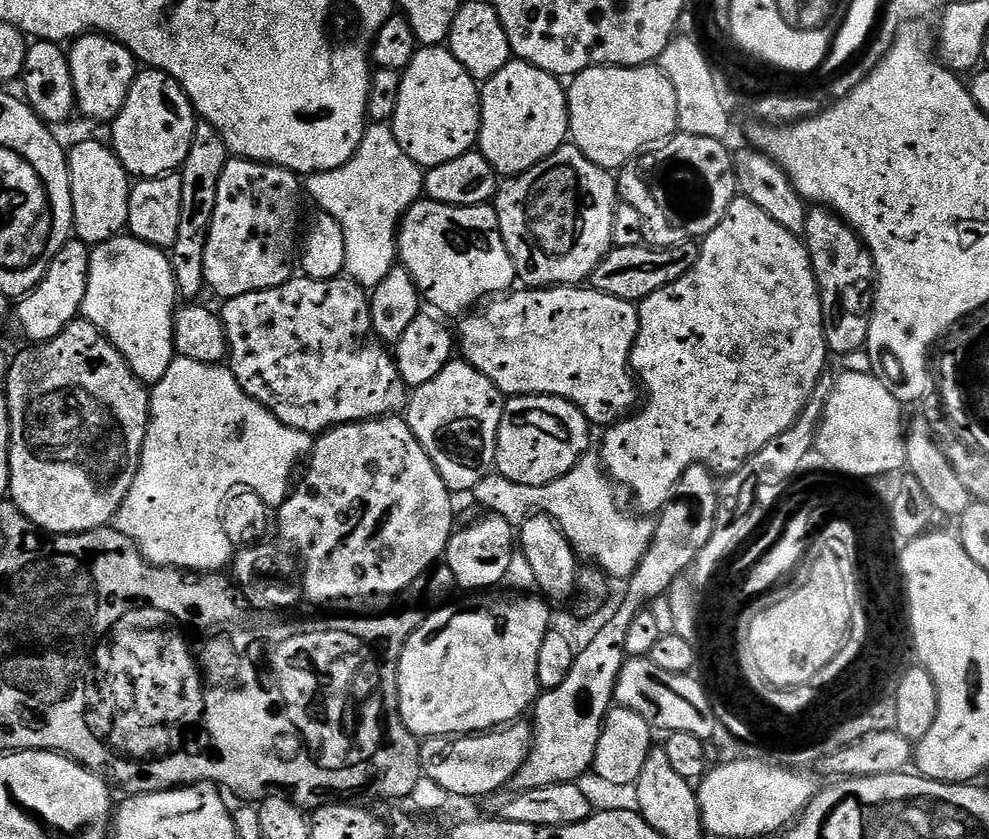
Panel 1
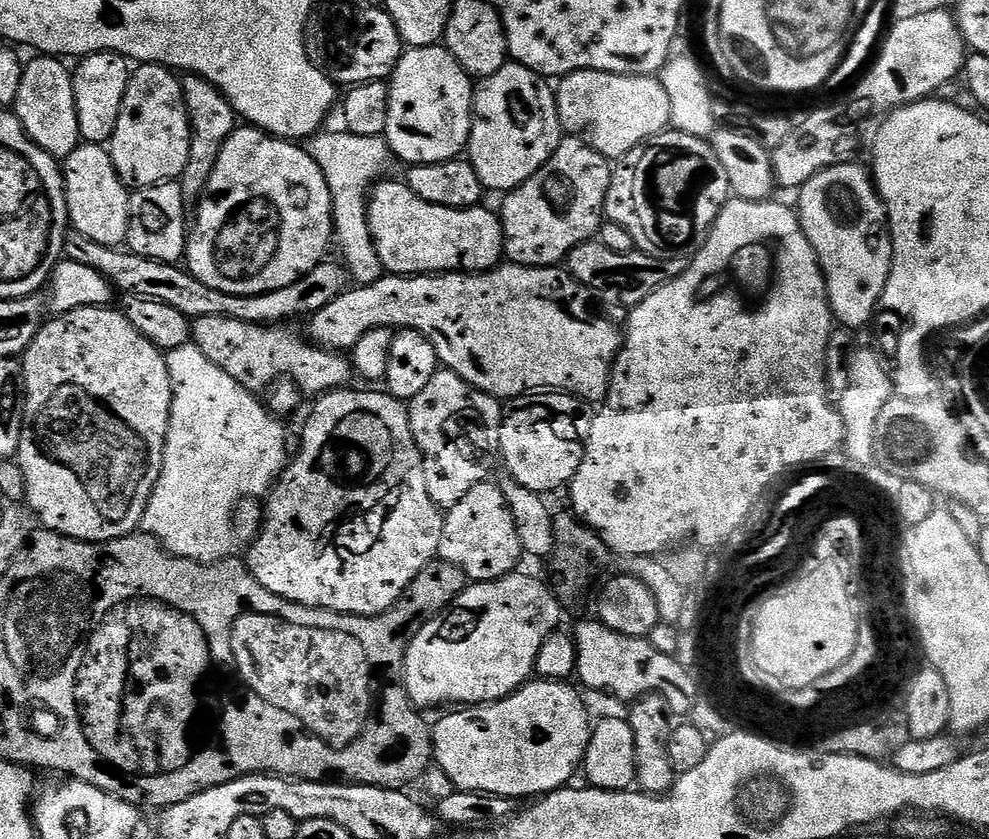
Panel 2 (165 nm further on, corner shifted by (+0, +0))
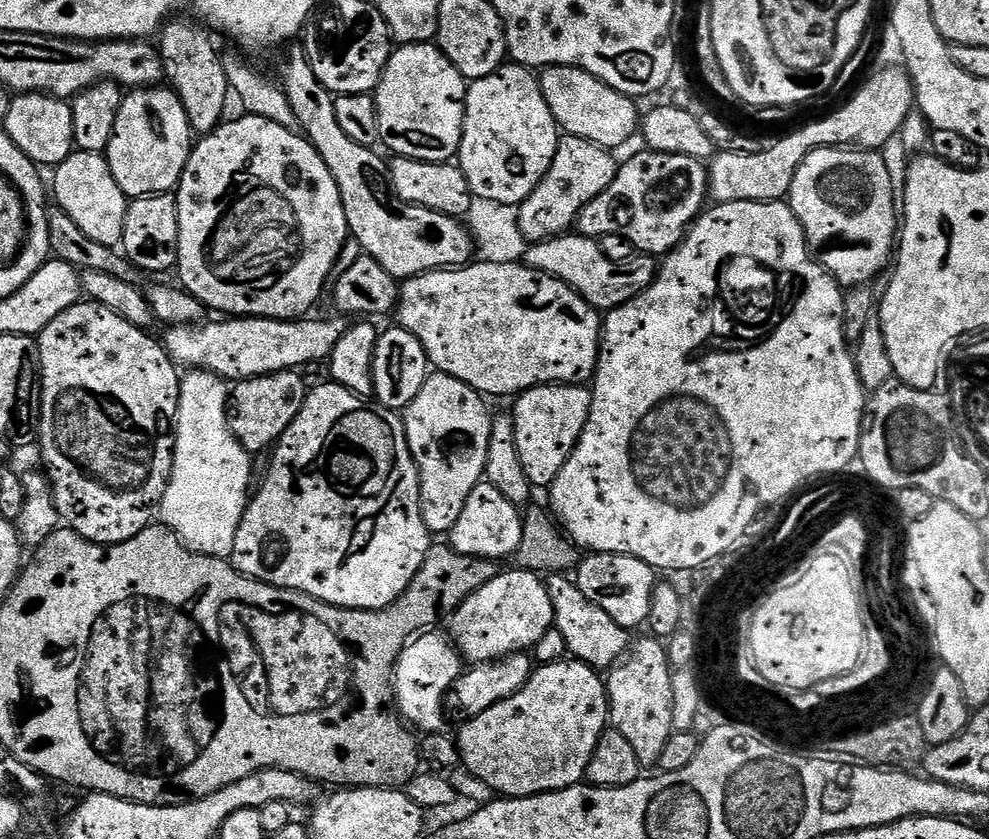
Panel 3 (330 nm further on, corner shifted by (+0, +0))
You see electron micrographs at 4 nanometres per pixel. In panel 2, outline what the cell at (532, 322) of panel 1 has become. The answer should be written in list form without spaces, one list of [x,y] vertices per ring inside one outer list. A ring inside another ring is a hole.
[[[511,262],[501,263],[499,266],[490,269],[488,272],[441,272],[439,274],[429,274],[427,276],[393,276],[385,274],[378,282],[373,284],[362,284],[349,287],[330,306],[322,306],[322,310],[315,312],[307,321],[308,332],[311,343],[329,350],[351,350],[366,334],[375,328],[390,328],[393,330],[403,330],[412,328],[418,334],[422,334],[434,346],[436,359],[447,371],[458,374],[467,384],[486,392],[489,396],[497,398],[515,398],[525,394],[535,393],[537,390],[551,390],[562,392],[569,396],[577,397],[585,402],[603,401],[608,395],[608,381],[612,379],[612,363],[616,361],[616,356],[620,352],[620,345],[624,342],[624,328],[622,321],[626,312],[623,307],[609,306],[599,296],[592,293],[586,286],[582,286],[563,267],[553,266],[550,268],[527,268],[521,264]]]

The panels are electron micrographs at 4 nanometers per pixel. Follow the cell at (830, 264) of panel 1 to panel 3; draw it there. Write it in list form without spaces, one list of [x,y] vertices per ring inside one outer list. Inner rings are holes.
[[[848,146],[815,149],[798,166],[786,197],[815,259],[848,290],[871,285],[871,280],[889,267],[898,240],[898,200],[892,197],[892,176],[880,155],[876,150],[853,150]]]

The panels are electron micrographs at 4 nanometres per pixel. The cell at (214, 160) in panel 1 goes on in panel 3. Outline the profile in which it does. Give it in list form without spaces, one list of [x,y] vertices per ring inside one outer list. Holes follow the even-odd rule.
[[[169,19],[158,33],[164,80],[178,94],[193,133],[207,134],[219,128],[225,119],[224,107],[228,104],[228,96],[230,100],[226,70],[220,61],[221,53],[216,52],[216,44],[212,41],[213,33],[203,23],[191,24],[188,20],[176,19]]]

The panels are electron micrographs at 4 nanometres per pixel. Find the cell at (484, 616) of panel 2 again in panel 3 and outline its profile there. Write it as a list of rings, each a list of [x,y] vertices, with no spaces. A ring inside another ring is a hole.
[[[501,571],[482,590],[470,594],[451,621],[454,643],[469,665],[489,664],[516,653],[527,653],[535,649],[542,634],[554,627],[547,583],[535,572],[511,571]]]

